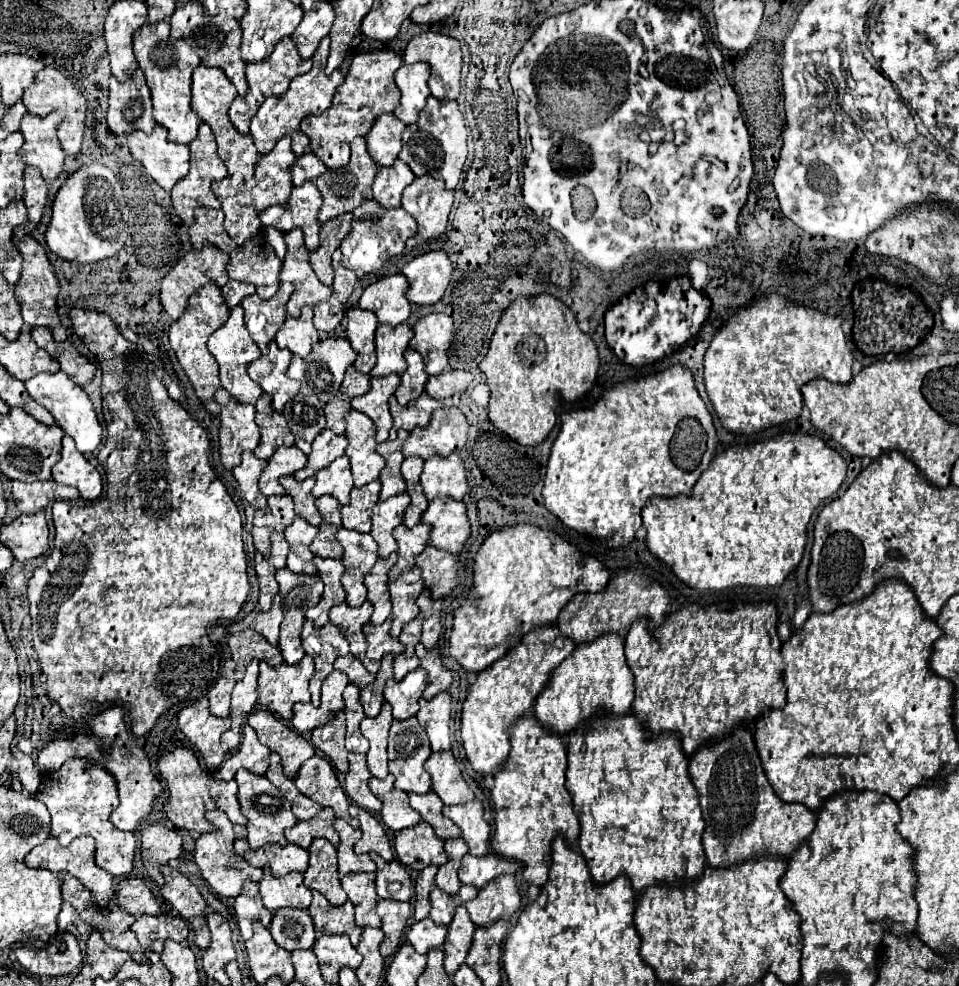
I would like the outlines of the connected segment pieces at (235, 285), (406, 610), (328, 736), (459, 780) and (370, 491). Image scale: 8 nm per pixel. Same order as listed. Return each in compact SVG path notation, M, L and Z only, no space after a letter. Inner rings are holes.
M229 280L229 282L221 288L221 292L223 292L225 304L227 304L229 308L235 308L235 306L241 304L241 300L243 300L245 296L253 296L253 294L255 294L255 288L253 288L253 284L241 284L241 282Z
M417 566L405 570L397 580L389 582L389 594L391 594L391 604L393 604L393 624L389 630L391 638L397 638L403 624L409 620L417 618L417 606L415 600L423 592L421 584L421 570Z
M339 712L337 718L333 718L333 722L317 726L311 732L313 746L317 750L321 750L341 774L347 774L349 764L347 764L347 750L345 750L343 740L345 740L345 716L343 716L343 712Z
M435 752L425 762L425 770L429 770L433 778L433 792L443 800L443 804L465 804L475 798L469 784L463 780L461 770L451 752Z
M369 482L361 488L351 490L351 502L341 506L341 520L343 526L357 532L371 532L371 508L379 500L379 486L381 482Z

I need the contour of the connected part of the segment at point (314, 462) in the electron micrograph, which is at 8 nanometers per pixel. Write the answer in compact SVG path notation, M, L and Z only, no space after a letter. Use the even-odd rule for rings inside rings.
M325 428L313 442L313 452L307 456L307 466L299 472L295 472L293 478L305 480L315 476L319 470L327 468L335 458L339 458L345 452L345 436L343 434L333 434L329 428Z

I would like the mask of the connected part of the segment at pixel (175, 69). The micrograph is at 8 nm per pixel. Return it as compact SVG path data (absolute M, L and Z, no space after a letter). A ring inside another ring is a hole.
M169 22L161 24L145 24L141 32L135 36L135 56L139 62L139 68L145 74L145 80L151 88L151 98L153 98L153 118L157 124L167 128L169 140L181 142L181 144L191 144L193 138L197 136L197 128L201 124L201 118L191 110L191 74L193 68L197 68L199 56L185 44L185 40L177 40L177 44L169 42Z

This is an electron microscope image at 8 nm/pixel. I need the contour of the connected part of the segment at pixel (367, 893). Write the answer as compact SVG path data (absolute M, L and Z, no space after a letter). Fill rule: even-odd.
M357 874L357 876L343 876L341 886L347 892L349 900L355 906L355 922L357 926L365 928L379 928L381 920L375 912L377 906L377 892L375 892L375 874Z

